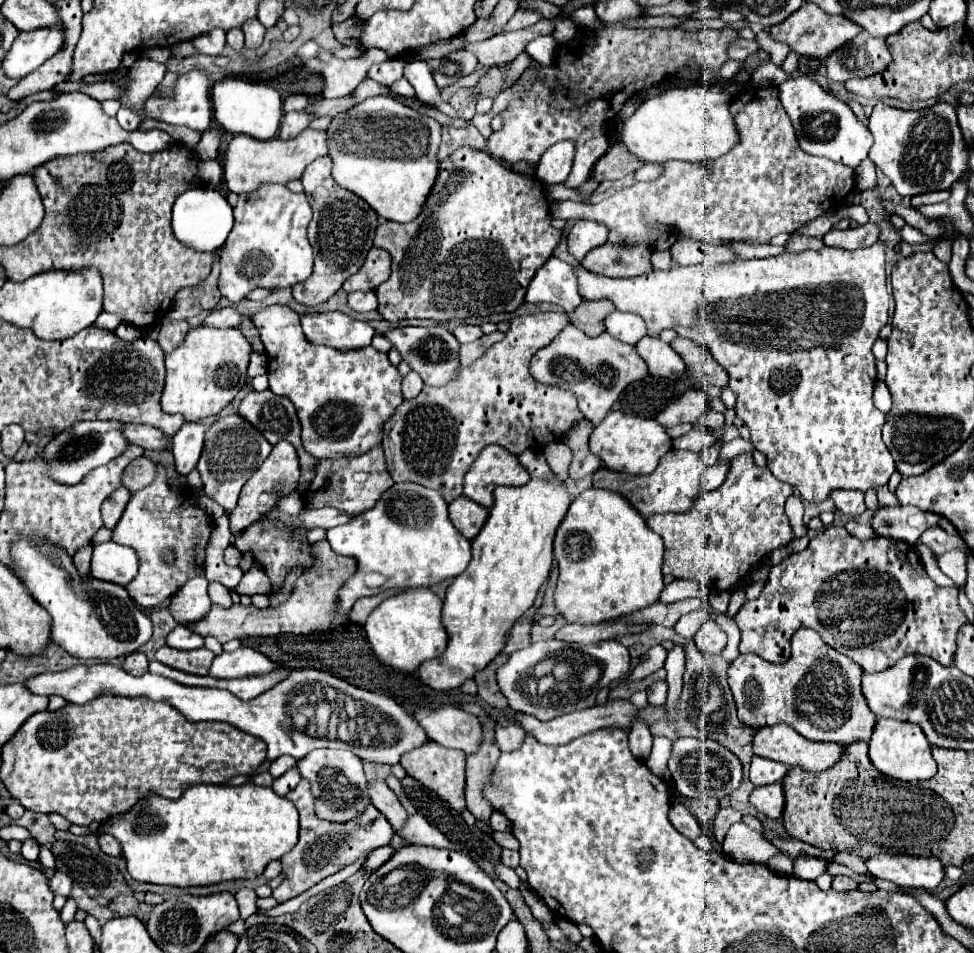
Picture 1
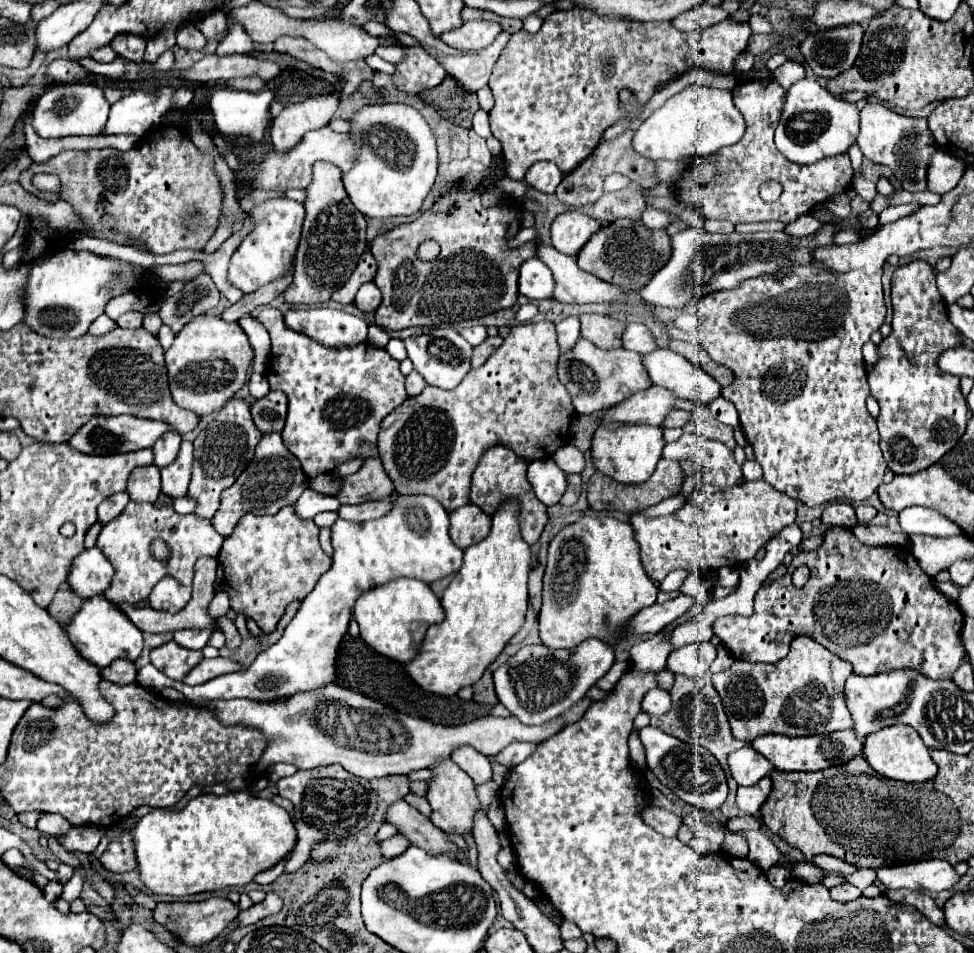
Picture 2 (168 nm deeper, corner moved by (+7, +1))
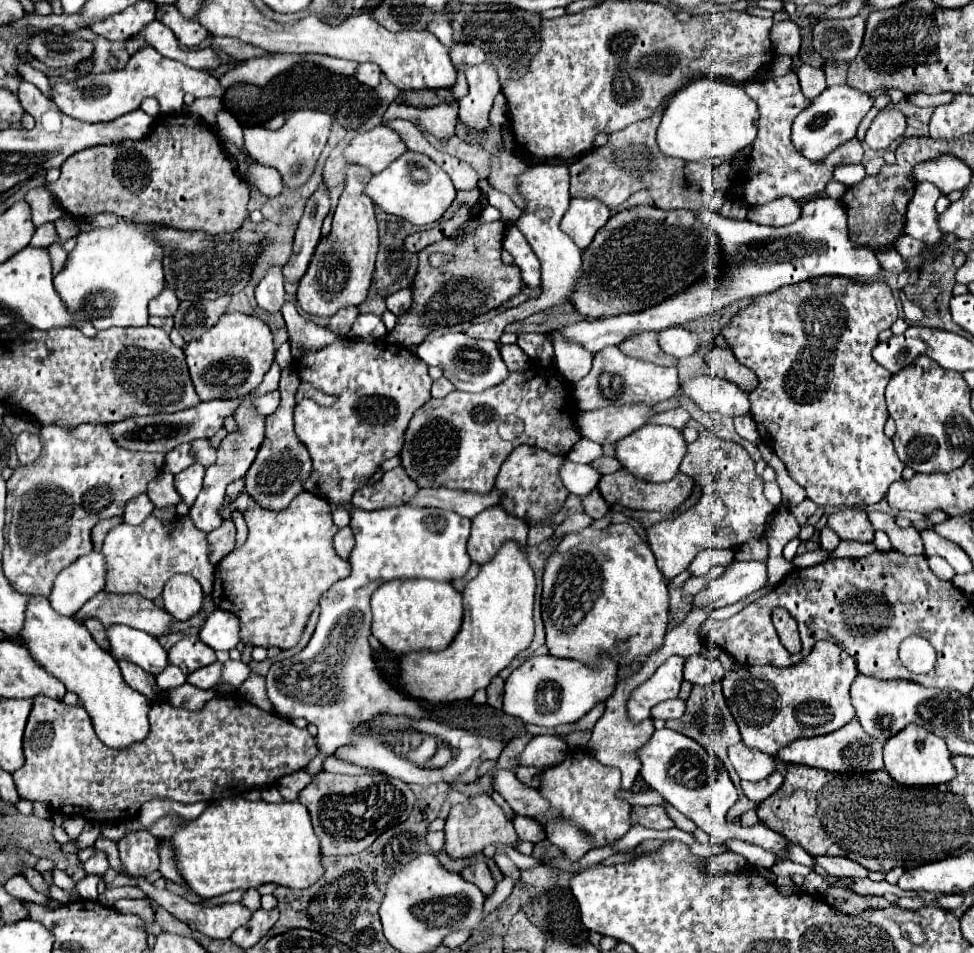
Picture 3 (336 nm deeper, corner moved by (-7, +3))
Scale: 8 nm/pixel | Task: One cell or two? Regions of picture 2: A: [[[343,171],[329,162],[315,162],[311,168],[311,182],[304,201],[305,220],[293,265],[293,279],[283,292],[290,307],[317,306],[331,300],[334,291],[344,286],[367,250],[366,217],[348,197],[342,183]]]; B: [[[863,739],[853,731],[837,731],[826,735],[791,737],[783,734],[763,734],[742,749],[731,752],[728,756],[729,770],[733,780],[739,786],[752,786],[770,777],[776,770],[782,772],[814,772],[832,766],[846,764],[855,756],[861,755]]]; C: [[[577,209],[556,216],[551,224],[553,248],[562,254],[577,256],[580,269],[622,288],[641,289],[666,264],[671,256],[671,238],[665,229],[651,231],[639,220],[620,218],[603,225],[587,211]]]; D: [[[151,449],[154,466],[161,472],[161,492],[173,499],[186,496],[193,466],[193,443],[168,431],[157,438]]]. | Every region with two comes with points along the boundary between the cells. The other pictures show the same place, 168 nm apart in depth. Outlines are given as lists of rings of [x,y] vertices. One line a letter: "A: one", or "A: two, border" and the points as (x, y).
A: one
B: two, border (747, 744), (765, 757), (774, 769)
C: two, border (604, 226), (589, 241), (577, 255)
D: two, border (182, 439), (172, 461), (160, 469)

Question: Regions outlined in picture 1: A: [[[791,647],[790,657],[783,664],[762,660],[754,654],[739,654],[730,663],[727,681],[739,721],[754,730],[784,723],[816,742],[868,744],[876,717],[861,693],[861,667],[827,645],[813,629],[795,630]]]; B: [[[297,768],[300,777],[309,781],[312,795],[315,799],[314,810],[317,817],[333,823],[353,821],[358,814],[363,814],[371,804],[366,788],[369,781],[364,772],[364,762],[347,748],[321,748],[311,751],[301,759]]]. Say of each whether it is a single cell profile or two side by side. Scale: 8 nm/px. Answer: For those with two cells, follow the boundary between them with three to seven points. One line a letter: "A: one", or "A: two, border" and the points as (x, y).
A: one
B: one

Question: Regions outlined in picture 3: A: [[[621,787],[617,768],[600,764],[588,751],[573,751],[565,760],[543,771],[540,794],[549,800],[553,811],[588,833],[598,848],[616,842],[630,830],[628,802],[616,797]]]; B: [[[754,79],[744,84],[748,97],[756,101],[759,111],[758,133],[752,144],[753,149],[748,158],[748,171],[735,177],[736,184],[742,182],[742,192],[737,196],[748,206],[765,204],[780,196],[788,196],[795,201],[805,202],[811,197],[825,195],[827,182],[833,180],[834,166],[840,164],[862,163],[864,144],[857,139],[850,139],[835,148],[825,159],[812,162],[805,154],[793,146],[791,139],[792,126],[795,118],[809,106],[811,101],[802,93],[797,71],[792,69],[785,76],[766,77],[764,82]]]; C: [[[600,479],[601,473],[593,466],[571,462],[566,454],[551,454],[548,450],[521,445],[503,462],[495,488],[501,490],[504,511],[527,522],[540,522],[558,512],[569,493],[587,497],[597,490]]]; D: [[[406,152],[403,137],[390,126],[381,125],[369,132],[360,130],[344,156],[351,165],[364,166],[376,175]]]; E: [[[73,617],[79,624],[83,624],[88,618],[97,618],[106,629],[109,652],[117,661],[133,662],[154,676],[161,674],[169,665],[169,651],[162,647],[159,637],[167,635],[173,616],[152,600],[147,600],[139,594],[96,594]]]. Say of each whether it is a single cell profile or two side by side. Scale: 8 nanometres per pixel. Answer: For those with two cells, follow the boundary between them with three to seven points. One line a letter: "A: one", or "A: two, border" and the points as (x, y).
A: one
B: one
C: two, border (566, 458), (558, 473), (568, 493)
D: one
E: two, border (106, 629), (115, 624), (130, 625), (158, 637)

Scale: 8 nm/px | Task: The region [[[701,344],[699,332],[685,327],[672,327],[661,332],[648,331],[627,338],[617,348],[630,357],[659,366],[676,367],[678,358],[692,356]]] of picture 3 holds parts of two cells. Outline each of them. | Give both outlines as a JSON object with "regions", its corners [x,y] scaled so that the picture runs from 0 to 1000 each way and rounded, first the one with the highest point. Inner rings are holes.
{"regions":[[[[696,342],[676,348],[676,359],[684,371],[696,377],[710,374],[717,368],[720,352],[718,348]]],[[[670,347],[644,355],[633,365],[644,374],[653,375],[677,384],[694,385],[696,382],[694,375],[684,371],[680,367],[676,359],[676,349]]]]}

